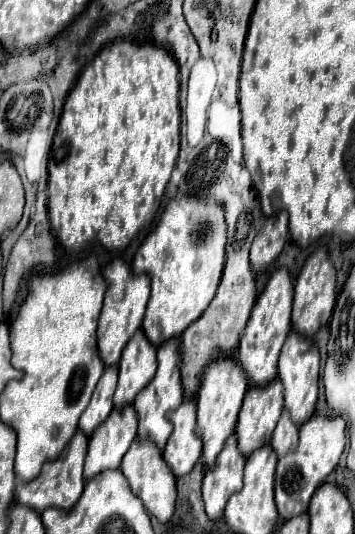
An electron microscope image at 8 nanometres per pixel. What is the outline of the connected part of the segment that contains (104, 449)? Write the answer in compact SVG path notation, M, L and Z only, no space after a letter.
M132 405L124 407L122 411L110 413L110 417L90 437L88 455L84 463L86 481L90 481L102 471L120 467L122 457L136 439L136 427L138 417Z

